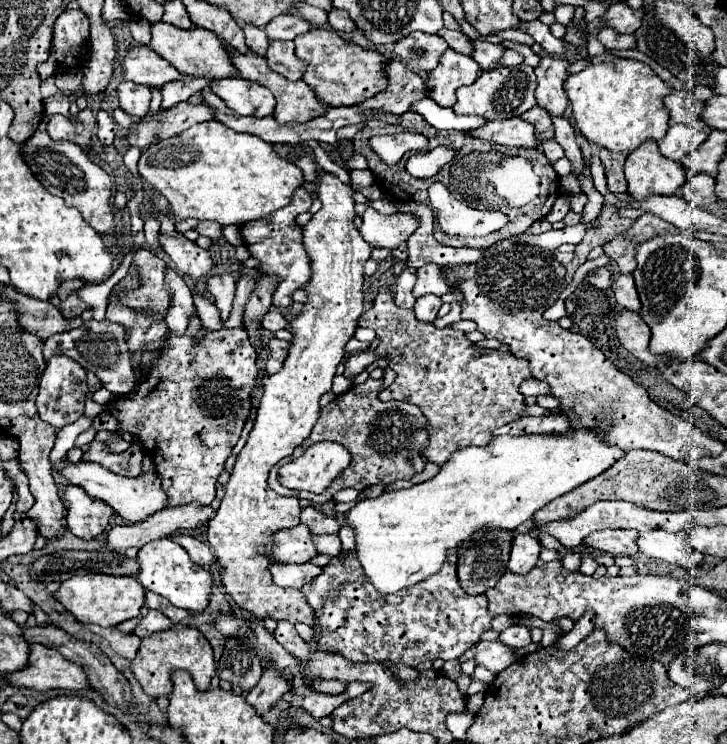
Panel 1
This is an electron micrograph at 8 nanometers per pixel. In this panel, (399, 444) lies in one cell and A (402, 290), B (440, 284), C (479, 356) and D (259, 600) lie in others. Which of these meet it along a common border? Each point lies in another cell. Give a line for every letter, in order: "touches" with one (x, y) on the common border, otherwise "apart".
A: apart
B: apart
C: touches (421, 411)
D: touches (288, 455)

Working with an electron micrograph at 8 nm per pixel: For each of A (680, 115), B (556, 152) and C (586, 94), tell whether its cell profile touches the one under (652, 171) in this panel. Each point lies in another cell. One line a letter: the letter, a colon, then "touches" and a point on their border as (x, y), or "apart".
A: apart
B: apart
C: touches (642, 143)

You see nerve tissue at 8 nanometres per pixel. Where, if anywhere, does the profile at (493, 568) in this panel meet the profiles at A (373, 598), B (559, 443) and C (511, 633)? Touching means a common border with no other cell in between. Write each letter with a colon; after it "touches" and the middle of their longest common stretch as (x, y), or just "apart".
A: touches (459, 580)
B: touches (480, 529)
C: apart

